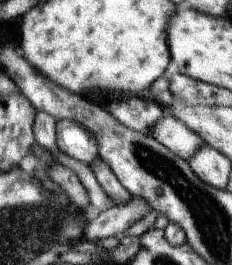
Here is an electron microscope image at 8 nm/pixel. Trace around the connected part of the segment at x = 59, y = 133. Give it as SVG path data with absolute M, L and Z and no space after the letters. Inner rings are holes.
M58 120L56 126L57 148L69 158L91 164L98 156L95 136L75 120Z

